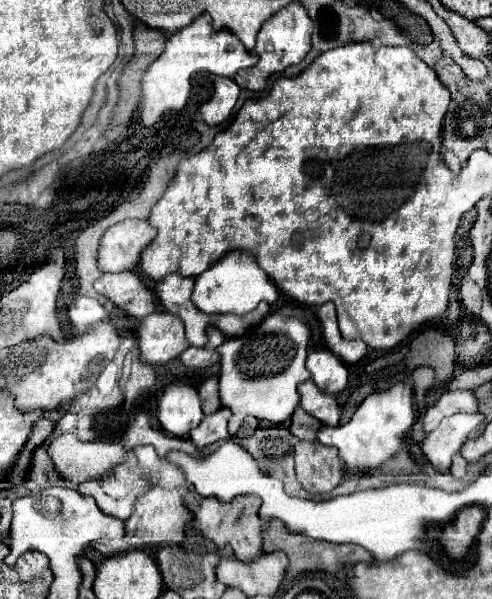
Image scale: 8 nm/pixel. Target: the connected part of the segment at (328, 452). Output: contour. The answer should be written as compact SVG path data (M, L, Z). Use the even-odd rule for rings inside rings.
M296 442L296 474L304 490L322 494L334 490L344 478L344 464L334 446L316 442Z

